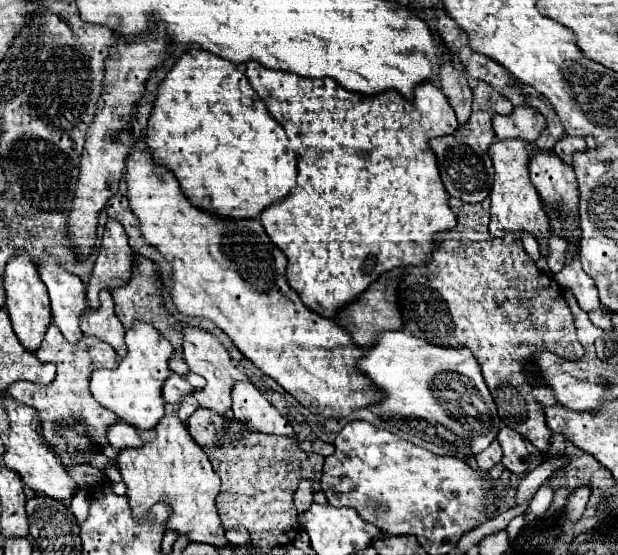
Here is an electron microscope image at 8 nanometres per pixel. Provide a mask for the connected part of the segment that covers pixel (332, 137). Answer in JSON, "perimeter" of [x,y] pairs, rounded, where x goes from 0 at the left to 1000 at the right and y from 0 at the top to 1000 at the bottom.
{"perimeter":[[[401,110],[398,114],[398,139],[401,139],[405,153],[411,157],[411,164],[417,168],[417,175],[430,186],[437,207],[460,229],[460,236],[463,236],[463,243],[466,243],[466,250],[472,258],[472,268],[479,276],[479,337],[476,337],[476,348],[469,348],[453,366],[443,366],[440,373],[427,377],[424,387],[421,387],[421,402],[424,402],[430,423],[440,431],[440,438],[466,463],[463,506],[485,532],[489,546],[498,557],[505,557],[508,564],[537,575],[537,571],[547,568],[550,557],[557,557],[563,546],[576,542],[586,532],[586,524],[592,524],[618,492],[634,488],[638,481],[650,481],[650,477],[670,477],[670,481],[689,477],[693,467],[699,463],[702,449],[709,445],[709,434],[702,434],[706,431],[702,420],[728,416],[738,405],[738,387],[725,373],[725,348],[722,348],[722,341],[715,333],[715,323],[712,323],[712,312],[709,312],[706,279],[702,279],[702,272],[693,261],[693,254],[702,243],[709,243],[709,247],[712,243],[728,243],[728,240],[735,240],[741,232],[735,196],[728,193],[728,186],[715,171],[715,160],[706,150],[693,150],[689,146],[689,150],[673,157],[670,182],[654,178],[641,164],[621,164],[615,171],[592,175],[586,168],[570,168],[570,164],[553,160],[534,139],[524,139],[524,142],[492,142],[492,139],[482,139],[476,132],[430,124],[430,121],[424,121],[414,110]]]}

